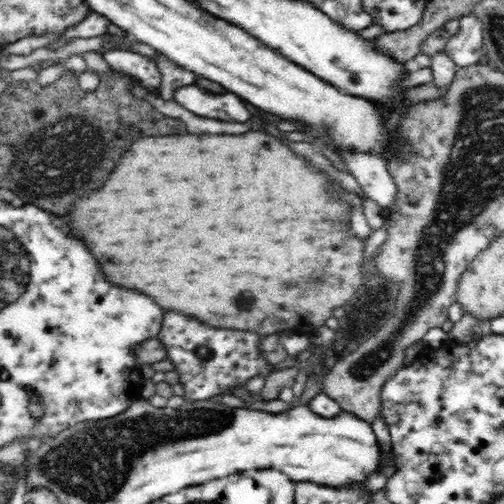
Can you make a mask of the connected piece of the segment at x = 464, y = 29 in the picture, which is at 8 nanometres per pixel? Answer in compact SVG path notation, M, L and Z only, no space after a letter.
M472 13L459 18L460 28L448 40L444 53L456 63L456 66L467 67L485 61L482 21Z

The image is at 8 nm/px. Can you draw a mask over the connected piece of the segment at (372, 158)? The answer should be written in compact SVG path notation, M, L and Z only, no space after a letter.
M344 150L338 153L346 164L348 173L354 176L362 191L366 193L366 197L385 209L396 203L398 188L388 171L385 160L372 152Z

